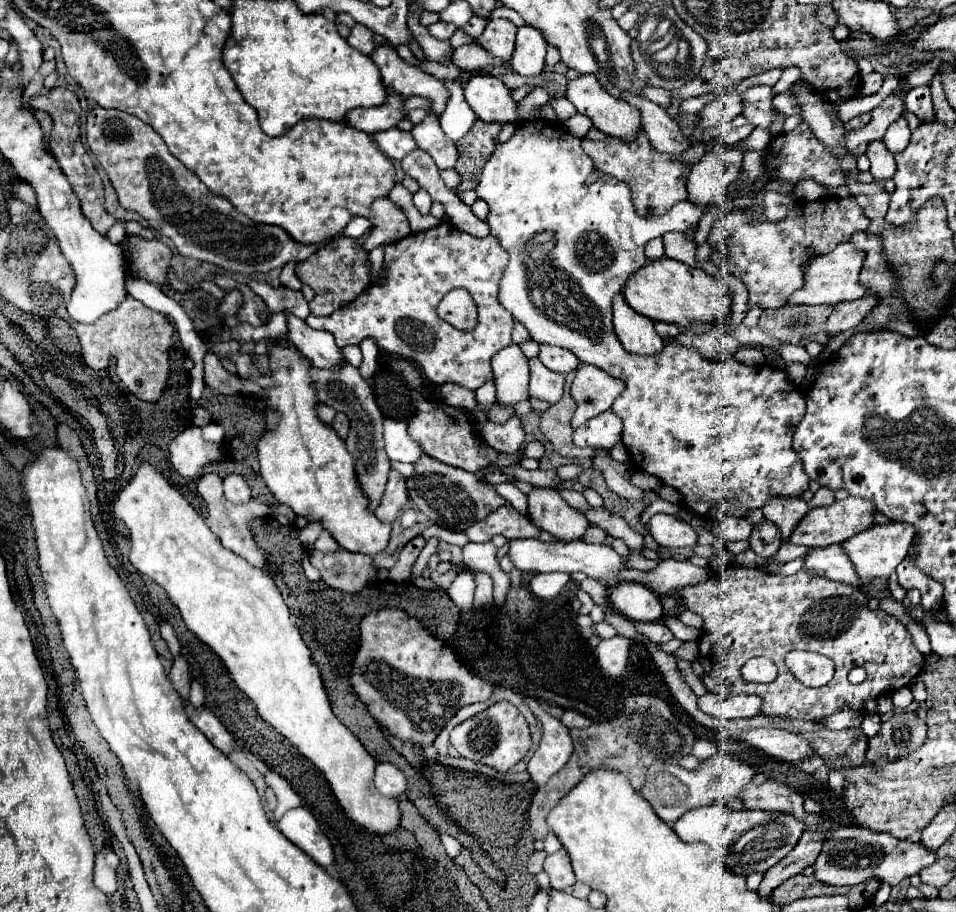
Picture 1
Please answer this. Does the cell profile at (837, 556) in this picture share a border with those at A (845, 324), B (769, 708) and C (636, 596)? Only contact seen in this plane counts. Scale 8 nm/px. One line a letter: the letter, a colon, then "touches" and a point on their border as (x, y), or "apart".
A: apart
B: touches (832, 579)
C: apart

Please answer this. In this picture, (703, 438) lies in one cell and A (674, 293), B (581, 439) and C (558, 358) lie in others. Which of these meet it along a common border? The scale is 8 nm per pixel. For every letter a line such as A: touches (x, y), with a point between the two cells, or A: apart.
A: touches (630, 274)
B: touches (621, 422)
C: touches (563, 348)

